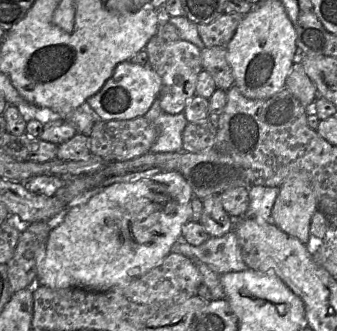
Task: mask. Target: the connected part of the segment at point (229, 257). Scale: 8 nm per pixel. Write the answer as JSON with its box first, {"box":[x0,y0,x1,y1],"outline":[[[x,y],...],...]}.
{"box":[171,229,248,300],"outline":[[[233,229],[222,237],[210,237],[200,246],[190,245],[181,237],[172,246],[171,252],[186,256],[197,266],[202,283],[208,287],[212,300],[225,298],[222,275],[248,269]]]}

